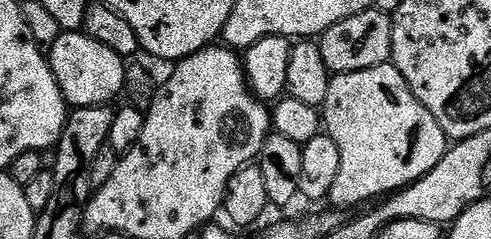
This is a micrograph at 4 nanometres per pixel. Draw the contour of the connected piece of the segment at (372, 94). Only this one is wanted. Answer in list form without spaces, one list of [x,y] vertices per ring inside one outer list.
[[[391,62],[371,70],[334,75],[323,109],[323,128],[339,146],[339,174],[328,199],[337,210],[350,210],[356,204],[406,188],[426,176],[447,151],[447,137],[439,122],[415,98],[411,86]]]

